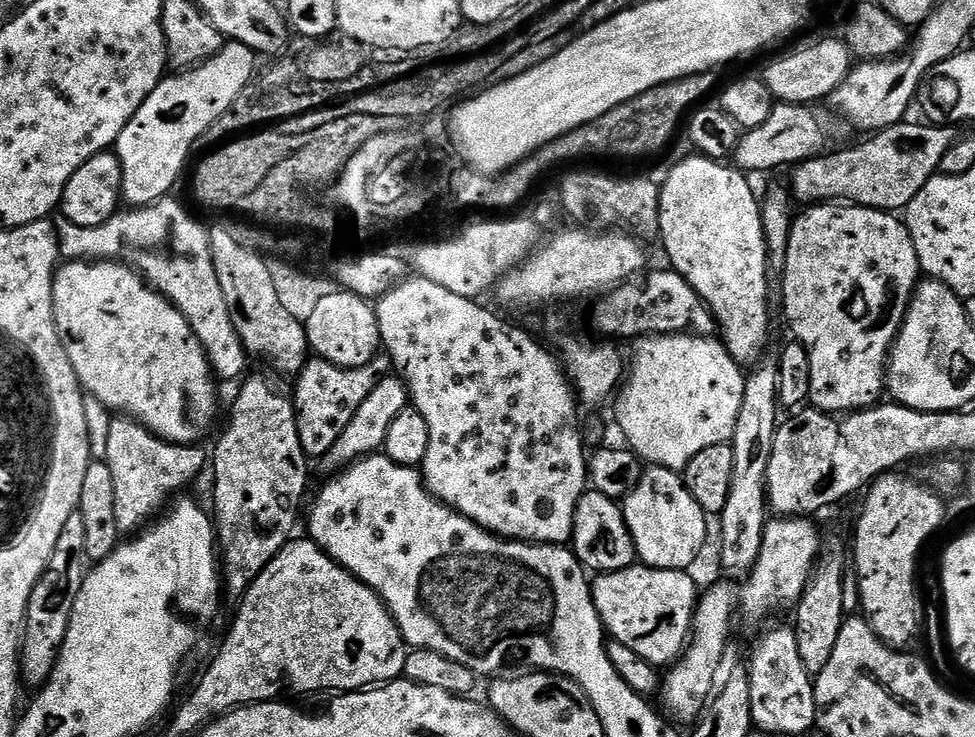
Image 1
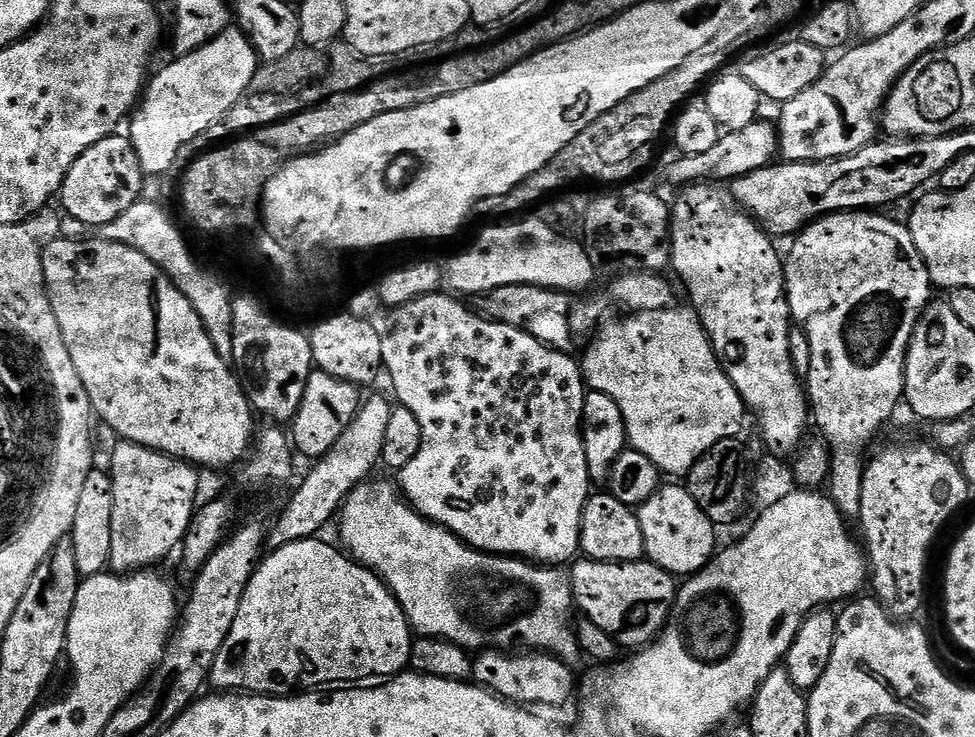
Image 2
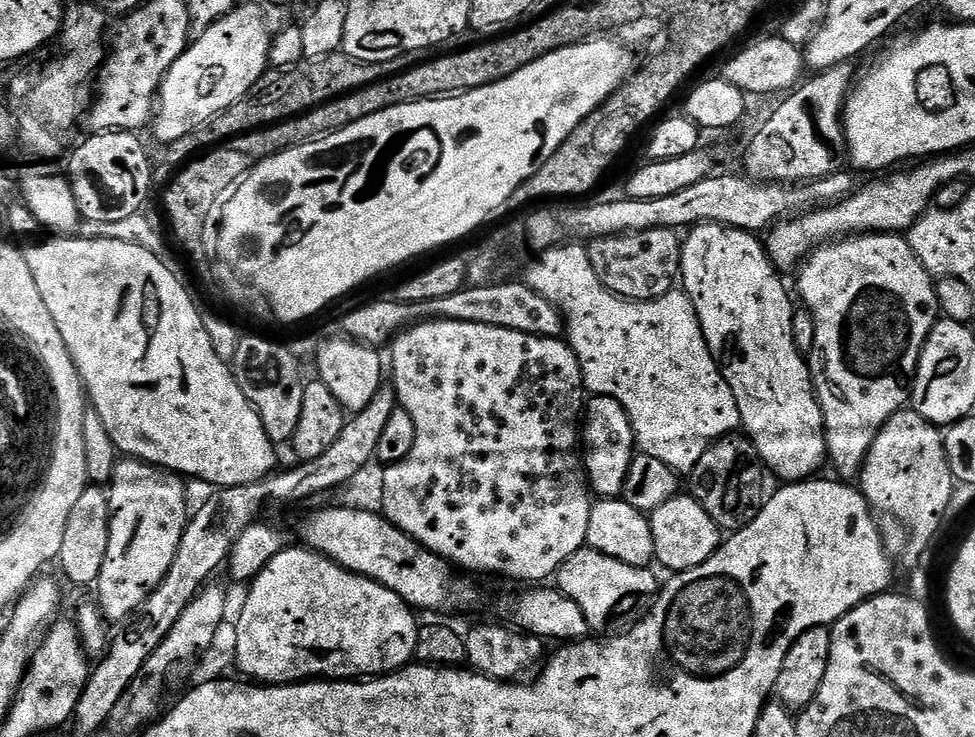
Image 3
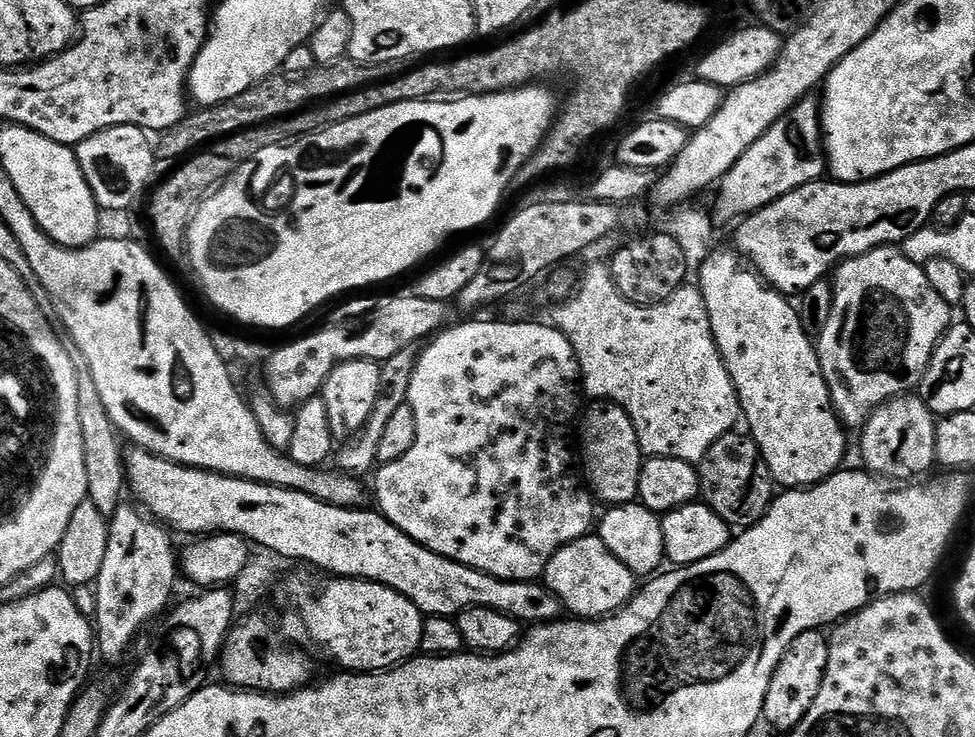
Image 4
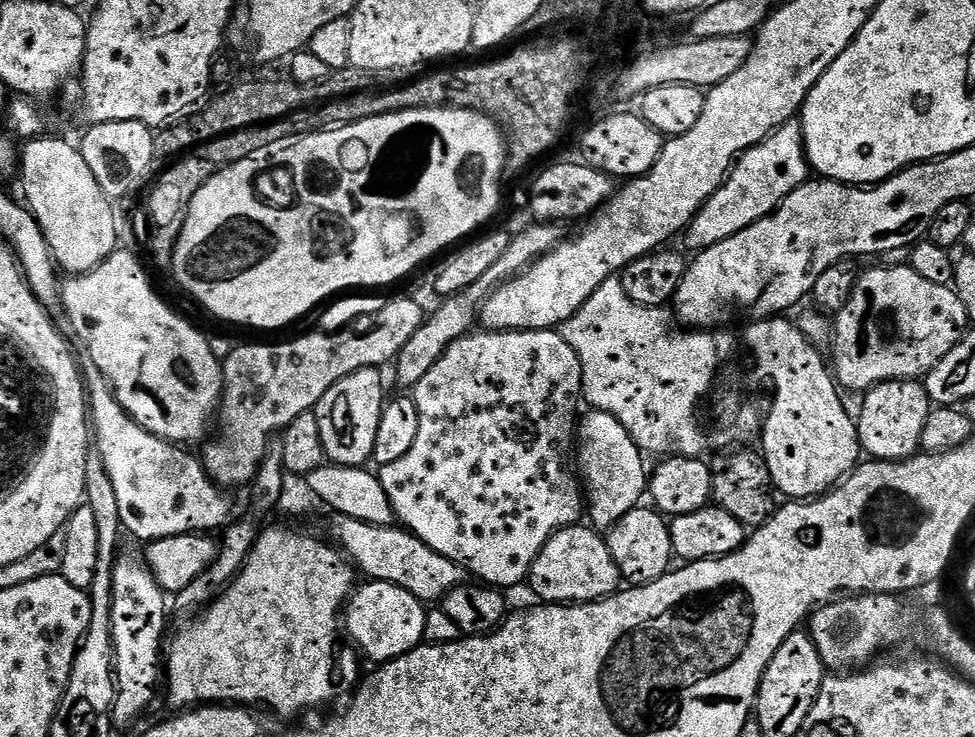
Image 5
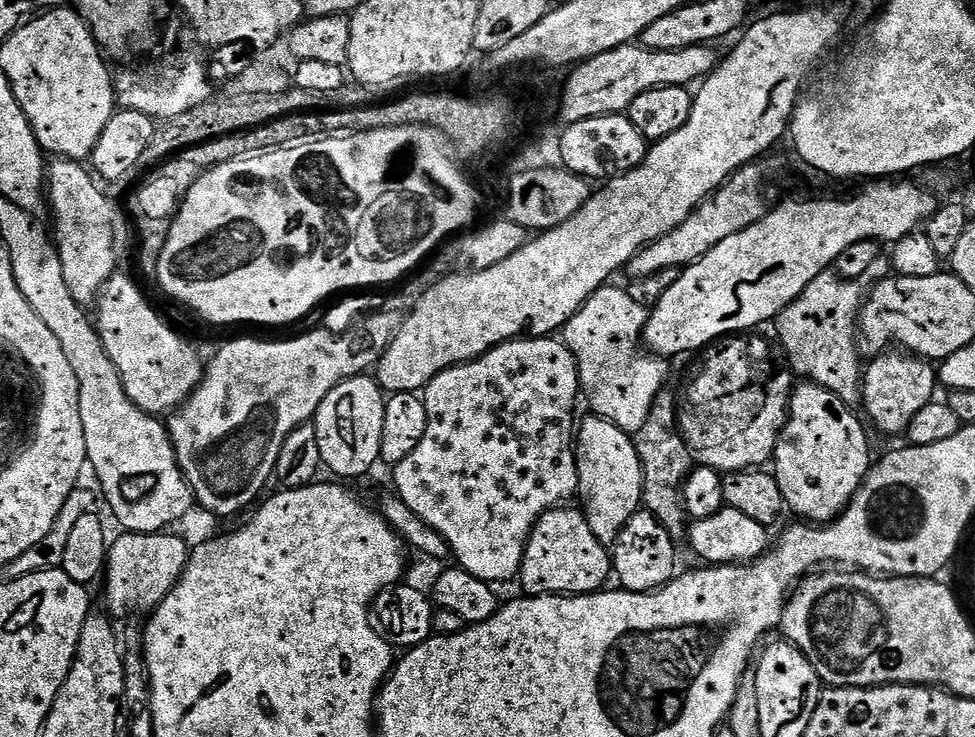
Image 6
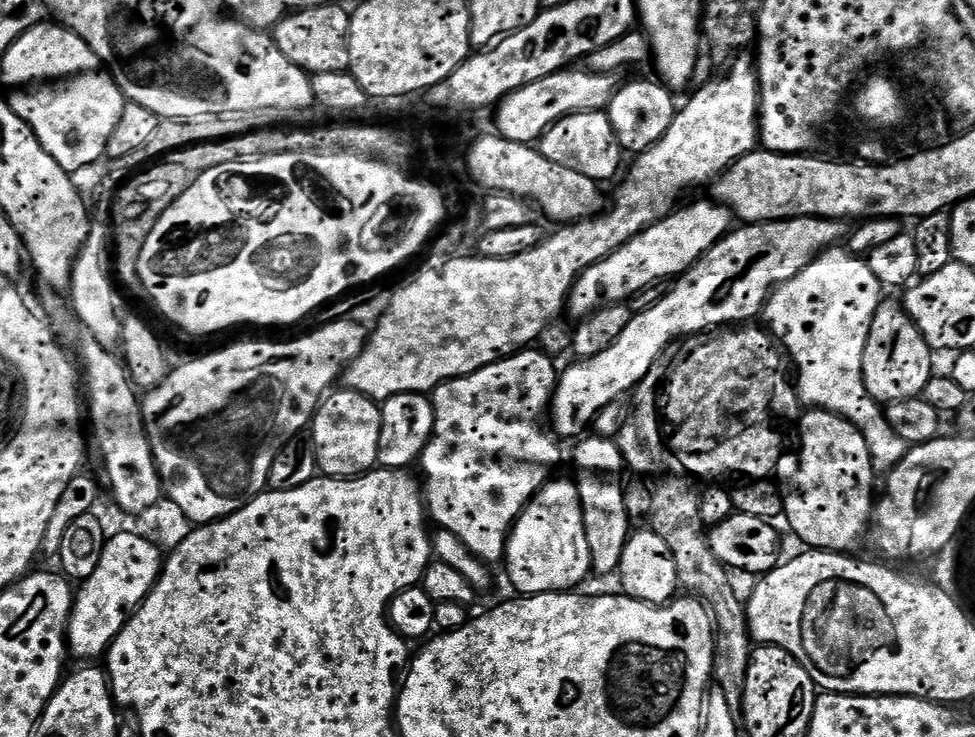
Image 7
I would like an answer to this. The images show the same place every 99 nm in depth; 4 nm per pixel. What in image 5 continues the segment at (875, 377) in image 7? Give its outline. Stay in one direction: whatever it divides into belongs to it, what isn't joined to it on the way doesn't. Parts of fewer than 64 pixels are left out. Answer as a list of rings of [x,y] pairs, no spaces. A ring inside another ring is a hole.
[[[887,380],[876,384],[863,393],[864,405],[860,408],[860,416],[855,417],[856,433],[860,439],[860,447],[873,460],[911,460],[921,451],[920,439],[926,427],[926,418],[930,411],[930,401],[925,385],[920,380]]]

